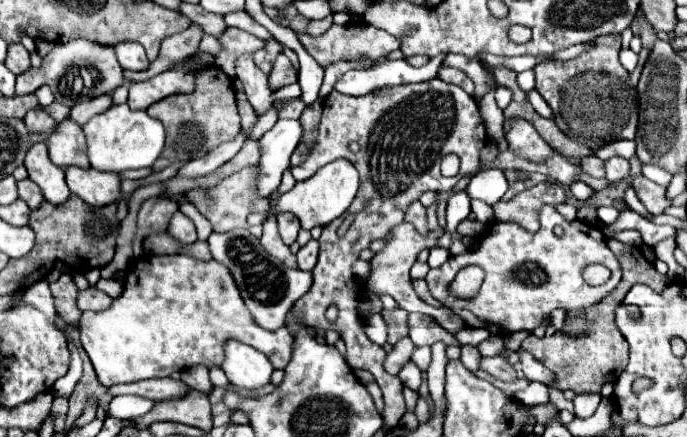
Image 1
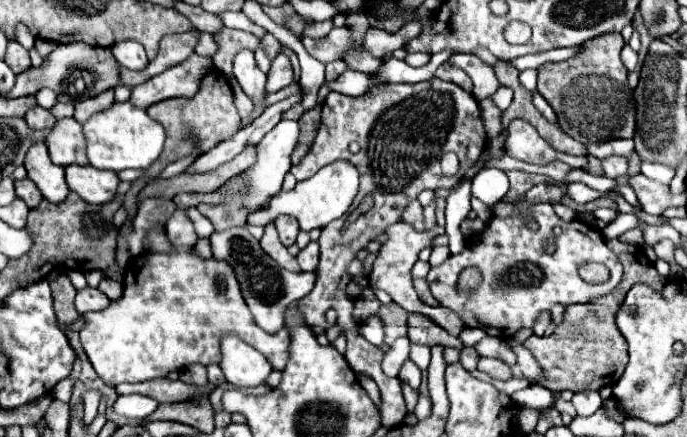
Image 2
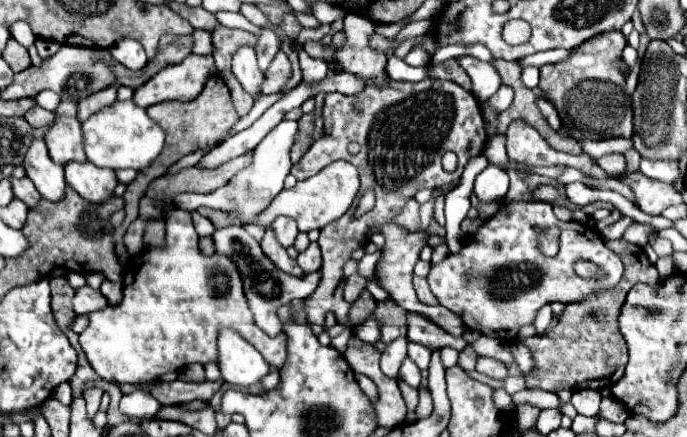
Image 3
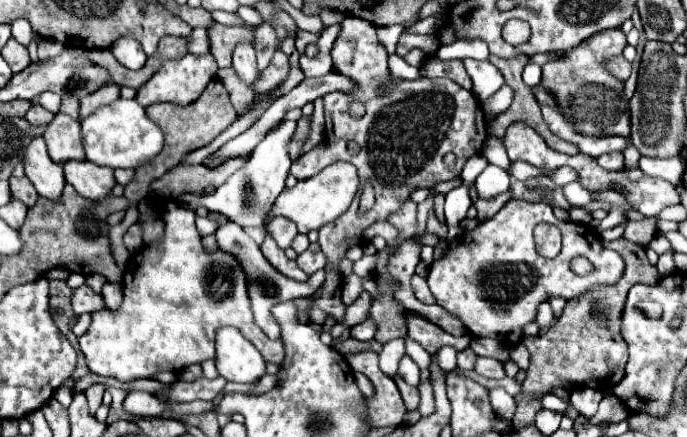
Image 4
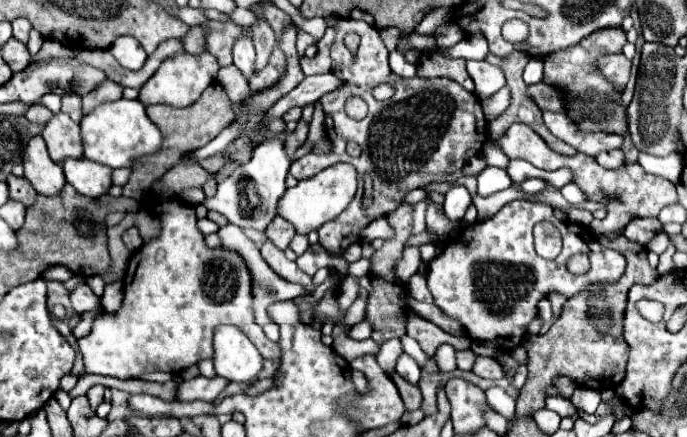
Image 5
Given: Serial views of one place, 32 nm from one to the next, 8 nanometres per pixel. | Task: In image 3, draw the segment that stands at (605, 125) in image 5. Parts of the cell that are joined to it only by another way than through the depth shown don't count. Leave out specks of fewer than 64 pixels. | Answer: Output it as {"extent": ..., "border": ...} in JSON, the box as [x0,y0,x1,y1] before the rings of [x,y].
{"extent":[540,32,632,140],"border":[[[604,32],[580,44],[570,58],[540,68],[540,92],[556,108],[562,126],[576,140],[600,140],[606,134],[632,134],[632,98],[624,92],[626,76],[620,72],[622,32]]]}

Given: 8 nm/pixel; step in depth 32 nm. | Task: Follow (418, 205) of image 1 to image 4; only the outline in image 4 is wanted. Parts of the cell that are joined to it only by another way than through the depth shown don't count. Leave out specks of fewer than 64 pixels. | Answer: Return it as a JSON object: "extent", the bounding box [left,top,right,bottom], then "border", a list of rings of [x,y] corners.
{"extent":[392,200,416,236],"border":[[[406,200],[402,210],[396,212],[396,216],[392,216],[392,224],[396,228],[400,228],[402,236],[414,236],[416,234],[416,202],[412,200]]]}

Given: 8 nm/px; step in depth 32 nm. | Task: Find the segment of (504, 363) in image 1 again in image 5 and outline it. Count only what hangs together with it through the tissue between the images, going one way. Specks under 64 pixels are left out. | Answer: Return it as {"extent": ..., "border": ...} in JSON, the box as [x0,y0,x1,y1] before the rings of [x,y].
{"extent":[472,356,504,378],"border":[[[478,356],[472,372],[478,374],[478,376],[482,376],[482,378],[504,378],[504,370],[502,370],[502,366],[498,364],[496,358]]]}

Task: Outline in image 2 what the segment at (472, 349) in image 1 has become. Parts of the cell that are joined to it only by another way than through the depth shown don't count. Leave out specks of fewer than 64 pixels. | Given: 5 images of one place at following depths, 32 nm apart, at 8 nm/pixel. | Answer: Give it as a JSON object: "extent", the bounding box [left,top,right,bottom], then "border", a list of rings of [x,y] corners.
{"extent":[460,346,478,372],"border":[[[464,346],[462,348],[462,354],[460,354],[460,364],[468,370],[468,372],[472,372],[472,370],[476,370],[476,366],[478,366],[478,352],[476,352],[476,348],[472,348],[472,346]]]}

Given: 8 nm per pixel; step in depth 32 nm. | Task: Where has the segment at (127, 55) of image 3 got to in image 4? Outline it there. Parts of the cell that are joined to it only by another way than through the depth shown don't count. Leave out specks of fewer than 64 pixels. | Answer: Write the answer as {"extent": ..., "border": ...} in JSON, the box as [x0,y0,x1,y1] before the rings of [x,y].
{"extent":[112,36,148,70],"border":[[[124,36],[124,38],[116,40],[116,44],[112,44],[112,54],[116,56],[116,60],[122,66],[126,66],[130,70],[140,70],[148,60],[142,46],[134,38],[128,38],[128,36]]]}

